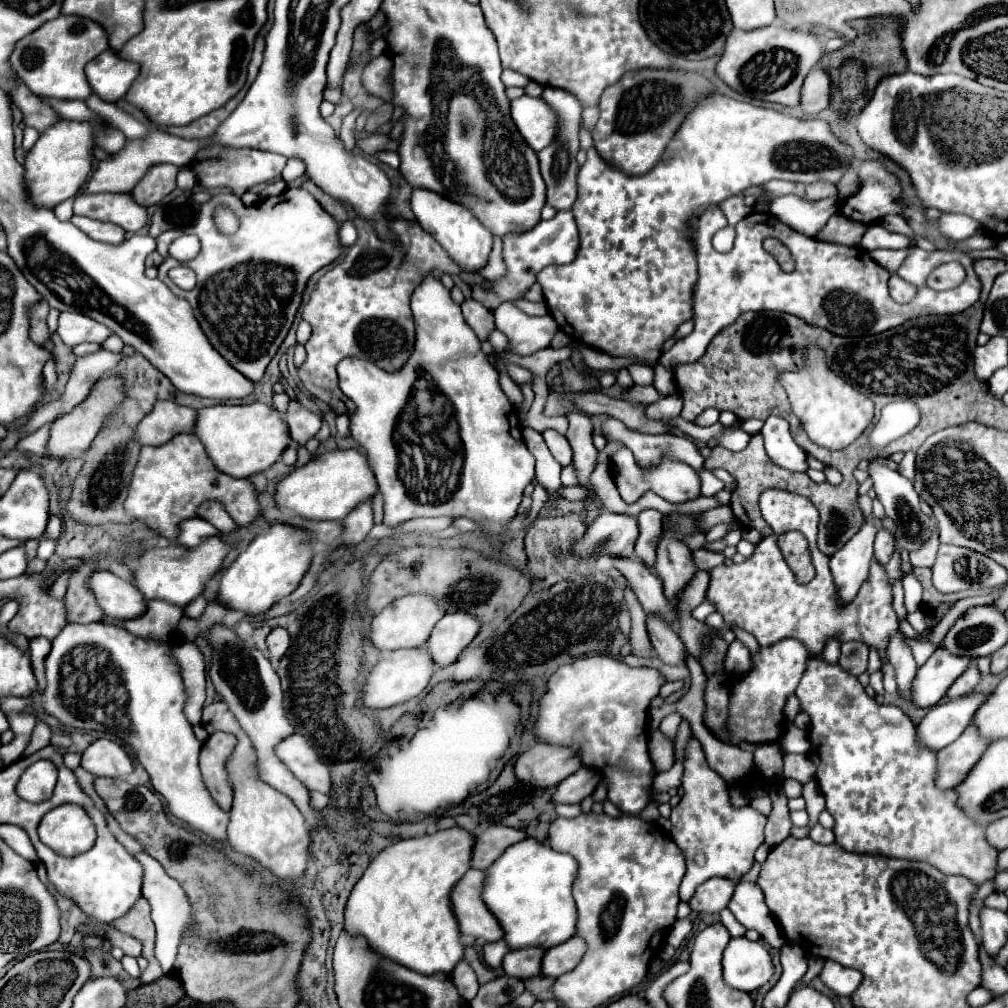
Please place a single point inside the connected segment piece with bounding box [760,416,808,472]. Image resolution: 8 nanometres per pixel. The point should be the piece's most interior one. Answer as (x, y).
(780, 445)

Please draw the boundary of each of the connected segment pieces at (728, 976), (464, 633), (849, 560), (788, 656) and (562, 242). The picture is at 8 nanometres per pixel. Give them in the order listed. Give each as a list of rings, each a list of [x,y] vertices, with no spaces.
[[[746,936],[730,938],[724,958],[724,982],[742,992],[754,992],[764,986],[774,974],[774,962],[762,942],[752,942]]]
[[[468,612],[446,614],[434,626],[424,648],[432,654],[436,668],[442,668],[460,656],[460,652],[474,640],[478,630],[480,622],[476,616],[468,616]]]
[[[864,494],[858,498],[858,502],[866,516],[866,522],[860,528],[860,532],[852,540],[848,540],[848,544],[840,548],[840,552],[836,552],[830,558],[830,570],[836,584],[836,592],[838,598],[844,602],[844,606],[854,600],[860,584],[868,578],[874,534],[876,534],[872,520],[872,498]]]
[[[786,638],[768,648],[760,648],[760,652],[752,656],[752,672],[732,686],[732,736],[736,736],[736,740],[758,744],[776,742],[780,738],[784,728],[784,702],[800,684],[808,658],[808,648],[796,638]]]
[[[560,210],[552,220],[542,220],[536,224],[536,228],[524,232],[524,234],[508,234],[504,238],[504,262],[508,268],[508,276],[504,280],[496,280],[492,290],[474,288],[472,298],[482,302],[488,310],[494,310],[498,304],[506,300],[522,298],[524,290],[530,288],[536,280],[536,274],[546,268],[548,264],[568,264],[576,258],[578,252],[578,230],[572,210]]]

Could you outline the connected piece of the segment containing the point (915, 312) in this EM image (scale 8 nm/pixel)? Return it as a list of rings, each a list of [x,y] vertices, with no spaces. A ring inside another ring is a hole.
[[[708,208],[696,228],[696,254],[698,254],[698,282],[694,290],[694,332],[686,338],[678,340],[670,350],[664,352],[660,364],[666,368],[674,368],[682,362],[698,360],[710,340],[730,324],[738,320],[744,312],[758,310],[776,310],[798,316],[810,326],[826,328],[838,336],[866,336],[880,334],[894,326],[900,326],[906,320],[924,316],[924,314],[960,314],[979,300],[981,283],[974,272],[972,258],[964,254],[950,254],[946,262],[960,262],[966,270],[966,278],[960,286],[936,292],[926,286],[926,278],[930,272],[940,266],[941,252],[947,250],[925,251],[917,246],[910,247],[904,264],[898,268],[898,276],[916,286],[916,298],[908,304],[898,304],[888,294],[888,278],[890,274],[876,264],[868,252],[862,248],[840,246],[832,242],[814,240],[802,236],[778,222],[778,218],[770,212],[752,212],[744,220],[736,224],[736,240],[734,248],[726,254],[720,254],[712,248],[712,236],[726,226],[726,216],[720,208]],[[762,238],[780,238],[782,244],[790,250],[796,270],[786,274],[776,258],[762,248]]]

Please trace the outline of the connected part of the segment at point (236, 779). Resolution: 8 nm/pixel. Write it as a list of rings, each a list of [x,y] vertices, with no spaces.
[[[214,702],[210,706],[204,706],[202,726],[208,732],[216,732],[216,730],[232,732],[238,738],[238,746],[234,748],[228,760],[230,764],[228,772],[234,786],[234,804],[230,810],[230,824],[228,824],[228,838],[230,838],[228,842],[232,850],[252,858],[262,868],[270,870],[274,876],[282,880],[296,880],[306,872],[308,850],[312,844],[310,832],[304,824],[304,816],[288,796],[284,796],[282,792],[274,790],[272,786],[256,778],[254,748],[224,702]]]

